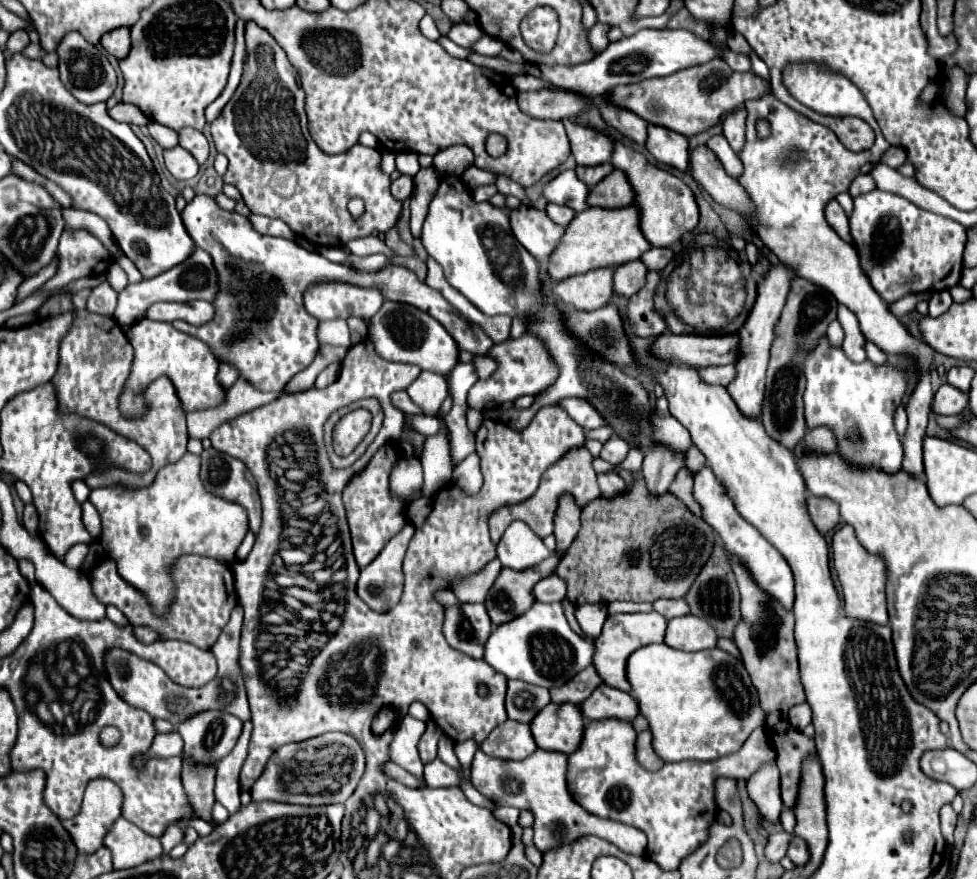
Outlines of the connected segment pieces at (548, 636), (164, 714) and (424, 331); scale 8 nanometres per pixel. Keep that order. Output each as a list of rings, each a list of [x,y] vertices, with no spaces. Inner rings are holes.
[[[534,603],[530,611],[496,627],[486,643],[484,661],[488,661],[498,673],[508,679],[522,679],[546,689],[562,687],[576,673],[586,669],[594,657],[594,643],[578,637],[566,617],[560,603]]]
[[[238,605],[232,611],[232,617],[230,617],[228,625],[224,627],[224,631],[220,633],[218,641],[212,645],[212,653],[216,655],[216,661],[218,661],[218,673],[208,685],[204,685],[200,689],[180,687],[156,663],[140,659],[138,655],[128,653],[126,649],[120,649],[120,647],[110,647],[104,653],[104,667],[106,667],[108,679],[114,687],[114,691],[122,699],[126,693],[126,701],[132,707],[140,707],[140,709],[148,711],[154,719],[166,719],[172,725],[178,725],[184,719],[188,719],[190,715],[196,715],[200,711],[220,709],[220,711],[228,711],[228,713],[240,717],[242,721],[246,721],[246,717],[250,717],[250,707],[248,707],[248,699],[246,699],[244,675],[240,669],[240,629],[242,629],[242,607]]]
[[[386,301],[372,319],[372,329],[376,351],[388,361],[412,363],[422,369],[434,371],[442,377],[448,377],[460,359],[460,347],[452,335],[428,313],[396,301]]]

